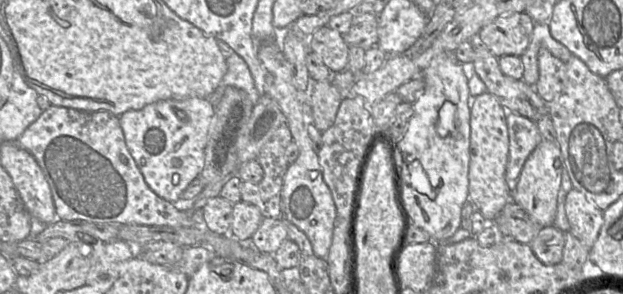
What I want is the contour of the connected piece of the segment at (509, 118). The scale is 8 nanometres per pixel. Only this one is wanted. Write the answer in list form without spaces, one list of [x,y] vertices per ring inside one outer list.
[[[507,110],[506,111],[506,121],[507,121],[508,135],[509,135],[509,152],[508,152],[508,161],[506,165],[505,179],[511,189],[511,194],[512,194],[512,188],[515,185],[521,173],[521,170],[523,168],[525,161],[527,160],[529,155],[532,153],[532,151],[538,146],[538,144],[541,143],[543,138],[538,130],[536,121],[532,119],[529,119],[515,112]]]

